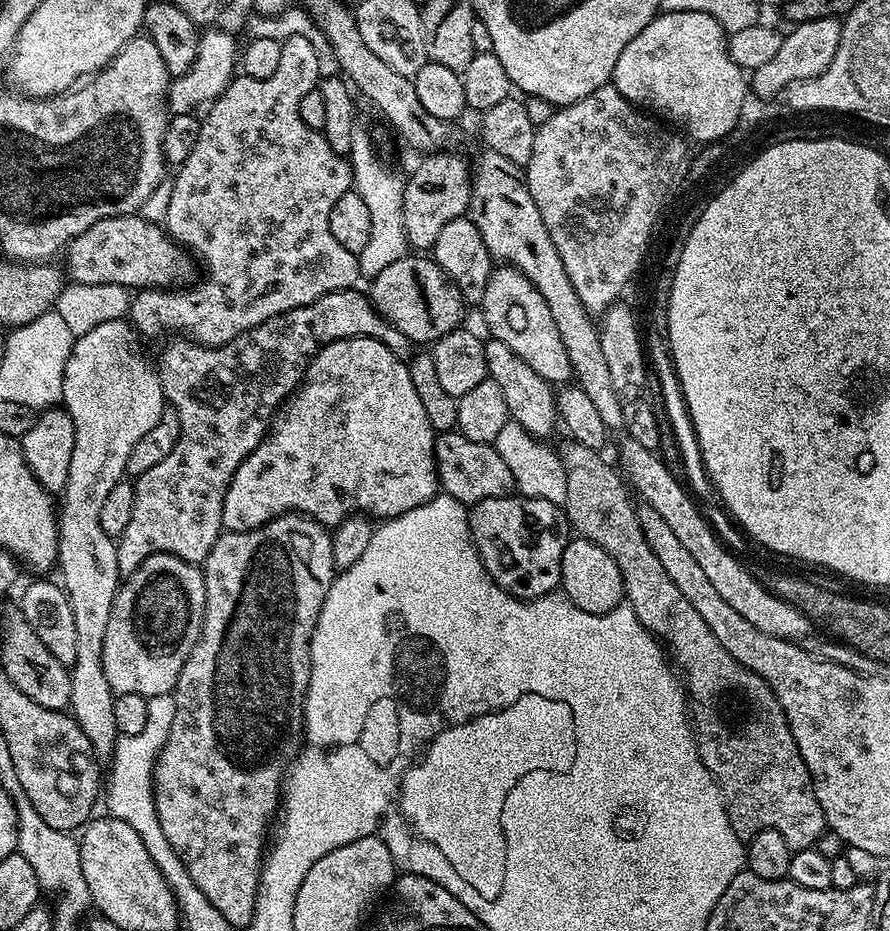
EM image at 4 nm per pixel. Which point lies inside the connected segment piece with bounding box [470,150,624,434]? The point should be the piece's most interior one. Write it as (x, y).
(501, 207)

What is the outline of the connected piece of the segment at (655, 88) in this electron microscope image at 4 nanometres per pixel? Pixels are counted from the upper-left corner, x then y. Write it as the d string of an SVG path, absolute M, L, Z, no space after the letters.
M698 10L657 14L646 30L622 50L610 83L631 104L661 112L656 114L669 116L673 125L681 124L696 142L723 140L737 127L744 112L744 99L750 96L745 69L730 58L723 26L710 14Z

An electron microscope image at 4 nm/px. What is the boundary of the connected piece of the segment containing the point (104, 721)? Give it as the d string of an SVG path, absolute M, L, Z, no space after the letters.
M127 319L102 322L102 326L94 326L94 330L73 339L64 371L62 404L74 422L74 454L70 454L68 485L62 493L64 505L61 503L58 508L58 572L60 568L59 579L74 610L74 630L78 630L78 658L70 666L70 715L78 722L82 734L90 738L92 752L100 762L111 757L118 737L114 726L116 696L110 682L106 682L106 670L102 670L102 642L106 639L106 622L110 622L112 603L122 583L116 540L102 530L102 505L110 489L119 480L125 479L134 446L138 446L140 439L158 423L166 407L157 365L144 357L144 348L140 343L141 337Z

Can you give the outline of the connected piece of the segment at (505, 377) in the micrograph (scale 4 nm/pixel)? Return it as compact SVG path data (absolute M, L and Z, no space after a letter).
M488 338L484 340L484 366L487 379L498 382L502 390L502 398L506 398L506 410L509 417L522 425L532 436L547 438L552 432L552 427L557 427L558 417L556 415L556 392L553 385L542 379L506 342Z

